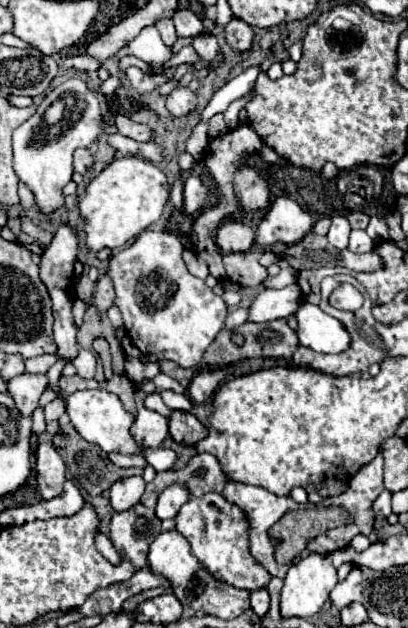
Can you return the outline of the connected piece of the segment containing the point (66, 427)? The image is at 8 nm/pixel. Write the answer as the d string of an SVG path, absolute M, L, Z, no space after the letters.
M66 413L58 421L60 421L60 429L66 437L68 467L72 471L72 475L76 475L78 483L90 495L104 493L104 489L108 489L114 481L118 481L122 477L142 475L144 469L140 469L140 467L122 469L122 467L114 465L98 445L86 443L86 439L82 439L78 435L78 431L74 431L70 417Z

